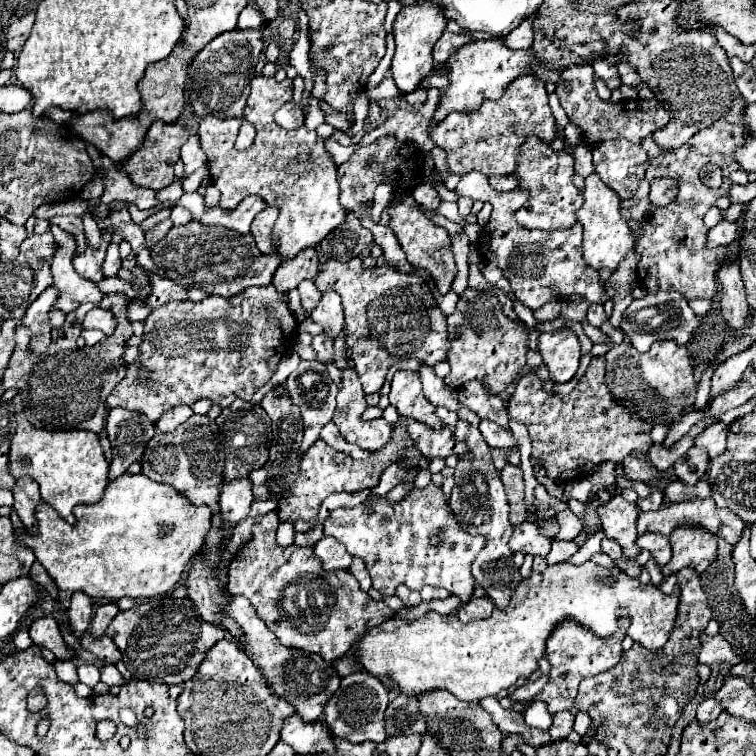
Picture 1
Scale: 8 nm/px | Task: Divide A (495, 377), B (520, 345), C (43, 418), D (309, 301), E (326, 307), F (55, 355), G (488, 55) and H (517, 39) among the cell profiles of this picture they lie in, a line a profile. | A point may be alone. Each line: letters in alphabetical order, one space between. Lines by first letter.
A B
C F
D
E
G
H

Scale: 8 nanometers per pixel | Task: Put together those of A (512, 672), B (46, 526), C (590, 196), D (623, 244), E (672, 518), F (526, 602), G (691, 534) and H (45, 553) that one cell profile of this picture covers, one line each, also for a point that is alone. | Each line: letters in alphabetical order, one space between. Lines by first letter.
A F
B H
C D
E
G

